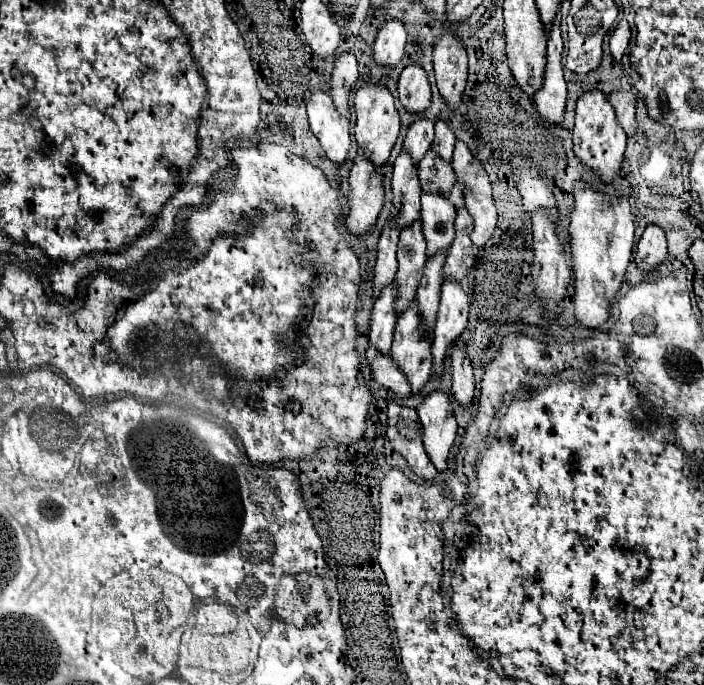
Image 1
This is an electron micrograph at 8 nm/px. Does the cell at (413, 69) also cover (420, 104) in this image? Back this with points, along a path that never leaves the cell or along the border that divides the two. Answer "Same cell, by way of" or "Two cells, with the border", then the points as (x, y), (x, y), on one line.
Same cell, by way of (422, 91)

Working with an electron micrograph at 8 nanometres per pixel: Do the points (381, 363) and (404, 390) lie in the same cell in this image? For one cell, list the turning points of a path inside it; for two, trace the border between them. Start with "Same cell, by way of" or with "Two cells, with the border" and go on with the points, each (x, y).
Same cell, by way of (387, 381)

